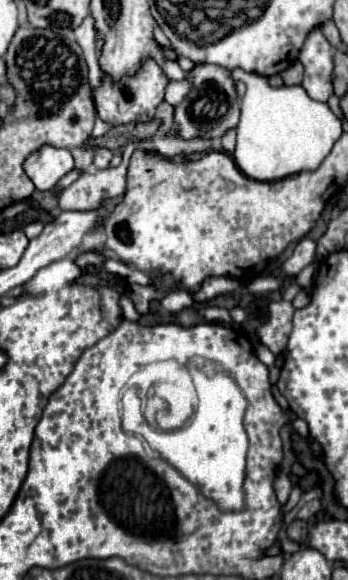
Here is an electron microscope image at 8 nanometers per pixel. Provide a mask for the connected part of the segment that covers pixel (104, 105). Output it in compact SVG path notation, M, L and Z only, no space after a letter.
M146 61L142 69L134 77L124 77L116 85L108 81L108 77L102 79L102 85L94 91L96 107L98 107L98 117L102 121L108 121L110 125L126 125L126 123L148 123L152 121L156 107L162 103L164 97L164 87L166 87L166 77L162 69L154 61Z

